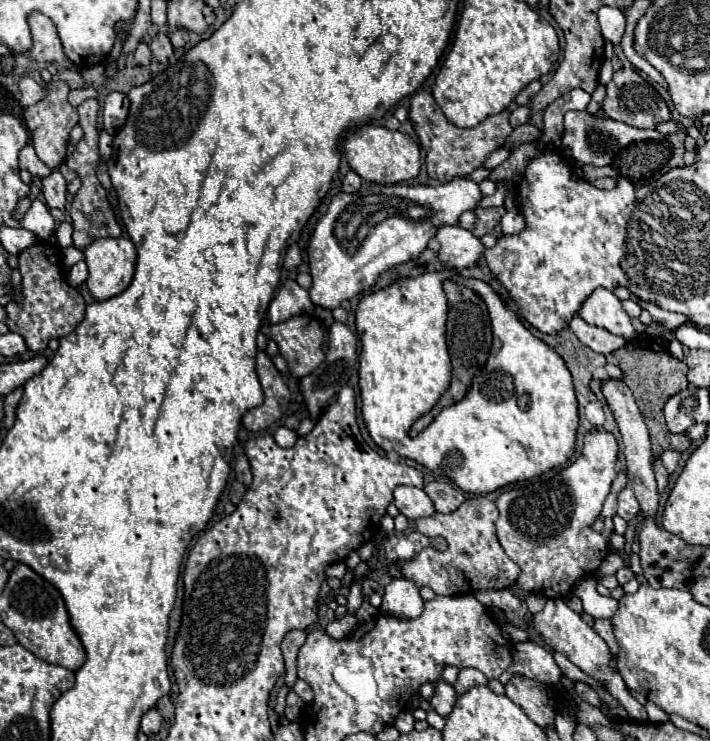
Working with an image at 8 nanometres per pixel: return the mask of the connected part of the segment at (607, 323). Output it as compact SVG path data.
M595 289L579 309L579 317L591 325L607 329L619 337L635 339L637 333L629 315L623 311L621 301L609 289Z

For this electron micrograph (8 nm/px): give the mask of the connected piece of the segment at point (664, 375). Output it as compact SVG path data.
M639 337L635 341L629 341L623 349L617 349L615 351L615 359L619 361L619 367L623 369L625 373L625 383L629 385L629 389L633 391L635 399L637 399L637 405L641 409L641 415L645 417L645 425L649 429L649 435L651 435L651 449L653 449L653 461L661 457L663 451L667 449L673 449L673 451L679 451L683 453L685 449L689 449L691 441L687 439L685 433L681 435L673 435L667 431L665 427L665 419L663 419L663 405L669 397L673 397L675 393L687 389L687 365L679 359L675 359L669 349L661 343L655 343L653 339L645 339L645 337Z

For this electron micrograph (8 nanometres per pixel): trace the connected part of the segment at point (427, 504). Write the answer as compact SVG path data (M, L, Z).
M397 487L393 491L395 505L397 509L407 517L407 519L419 519L419 517L429 517L435 513L435 507L431 503L431 497L419 489L419 487Z

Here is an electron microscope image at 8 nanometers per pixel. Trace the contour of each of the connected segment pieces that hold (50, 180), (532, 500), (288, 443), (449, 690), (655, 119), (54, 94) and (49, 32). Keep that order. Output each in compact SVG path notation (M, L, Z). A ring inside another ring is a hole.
M53 171L49 177L43 179L43 197L51 209L65 209L65 193L67 183L59 171Z
M591 429L589 433L585 433L581 455L569 467L559 469L553 477L553 483L549 483L549 475L541 475L539 479L535 477L531 481L523 481L515 485L513 489L503 491L497 497L495 503L501 513L495 523L497 537L505 553L521 567L521 575L517 583L525 591L545 591L543 593L545 597L565 599L571 593L573 583L579 577L591 575L599 567L599 563L605 559L605 555L609 553L609 537L613 533L613 519L605 519L605 527L601 533L595 533L591 525L601 515L603 503L611 491L611 483L617 475L615 471L617 453L619 449L617 449L617 439L613 437L613 433L605 429Z
M279 427L275 433L273 433L273 437L275 437L275 441L277 441L277 445L279 447L293 447L295 445L295 441L297 441L297 433L295 431L291 431L291 429L287 429L287 427Z
M439 679L435 683L435 695L431 697L431 707L441 715L441 717L447 717L455 705L455 699L457 699L457 693L453 689L453 685L445 683L443 679Z
M619 69L613 73L613 79L607 83L607 97L603 101L603 111L607 117L623 121L637 129L653 129L655 125L669 121L669 109L665 99L635 71L635 69Z
M53 81L47 85L47 97L41 99L37 105L27 107L23 113L23 119L31 133L31 141L37 151L37 157L51 169L55 169L57 165L65 161L69 133L79 120L77 109L67 103L67 93L69 93L69 87L63 81Z
M33 11L28 17L28 24L33 39L32 47L29 51L25 51L23 55L33 59L33 61L51 61L51 63L59 63L61 67L75 67L63 53L61 41L57 37L57 29L53 25L51 19L47 19L45 15Z

